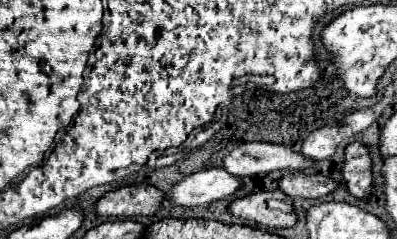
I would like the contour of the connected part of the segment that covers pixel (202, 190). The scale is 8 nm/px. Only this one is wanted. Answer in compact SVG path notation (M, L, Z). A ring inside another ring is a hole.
M208 168L184 176L172 186L164 202L176 206L200 206L212 200L222 200L240 188L240 180L228 174L224 168Z

